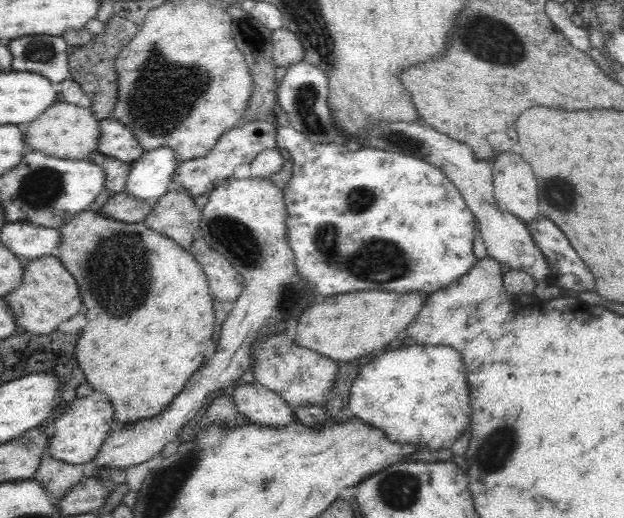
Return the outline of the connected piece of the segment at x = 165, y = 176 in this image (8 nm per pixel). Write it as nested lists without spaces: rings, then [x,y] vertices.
[[[168,146],[145,151],[141,158],[130,163],[124,191],[133,199],[156,202],[173,187],[171,176],[180,162]]]

